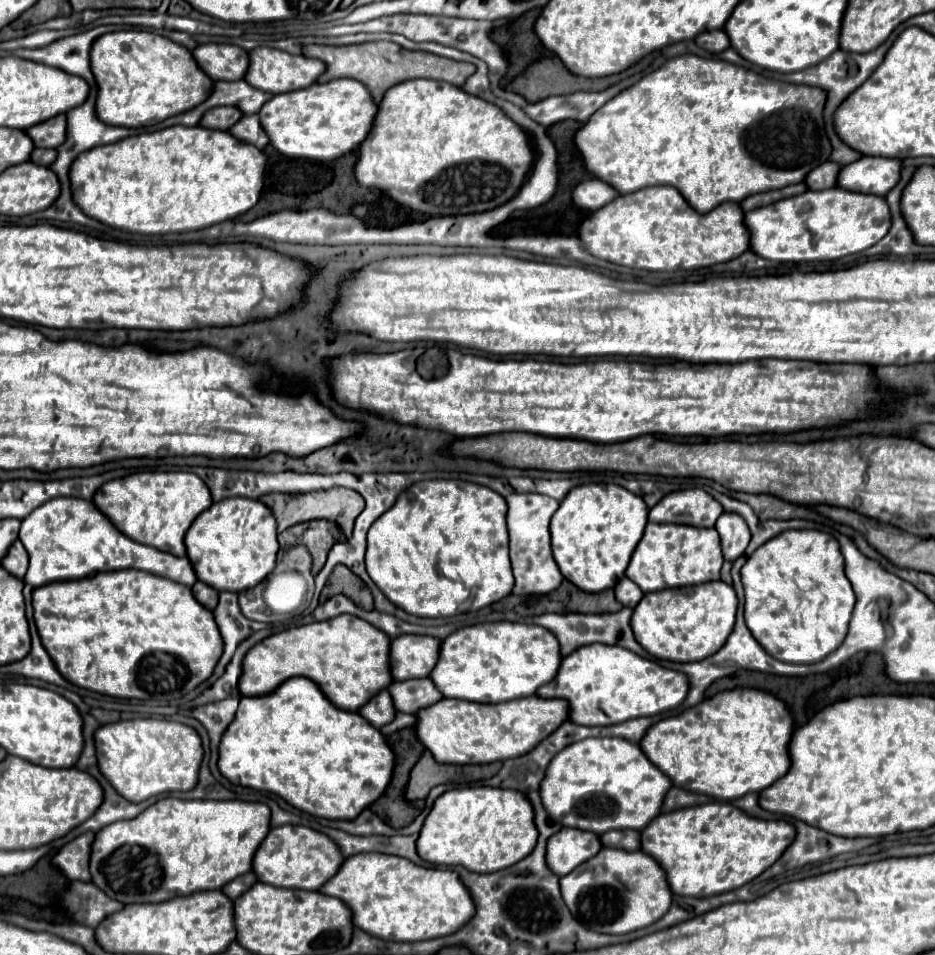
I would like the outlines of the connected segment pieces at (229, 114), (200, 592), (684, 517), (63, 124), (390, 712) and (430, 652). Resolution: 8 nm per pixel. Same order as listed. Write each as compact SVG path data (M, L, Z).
M219 106L219 108L211 108L203 118L201 118L201 126L203 128L213 128L213 130L227 130L231 128L231 124L235 124L243 114L239 112L239 108L235 106Z
M195 582L193 584L193 596L197 598L197 602L201 602L209 610L213 610L217 600L219 600L219 592L215 588L203 584L203 582Z
M689 488L669 492L663 500L659 500L649 510L649 522L673 522L673 524L689 524L689 526L715 526L719 514L723 514L723 506L705 490Z
M59 114L43 124L37 124L27 130L37 148L59 148L67 138L67 116Z
M381 690L377 696L373 696L361 710L359 714L369 720L375 728L383 728L395 718L395 706L391 700L391 694L387 690Z
M403 634L391 640L391 674L393 680L425 678L439 658L439 638Z

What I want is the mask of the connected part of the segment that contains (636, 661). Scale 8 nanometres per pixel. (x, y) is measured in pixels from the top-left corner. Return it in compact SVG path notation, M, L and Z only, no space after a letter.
M589 644L571 652L563 658L555 680L537 690L541 698L565 698L571 708L569 720L583 726L611 726L641 716L655 716L677 708L687 692L689 680L683 672L663 668L631 650L607 644Z

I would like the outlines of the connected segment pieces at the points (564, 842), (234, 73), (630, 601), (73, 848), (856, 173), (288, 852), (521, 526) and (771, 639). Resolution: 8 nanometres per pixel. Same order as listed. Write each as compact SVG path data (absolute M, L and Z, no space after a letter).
M561 828L547 842L547 864L557 876L565 876L603 848L599 836L577 828Z
M201 44L193 56L213 80L241 80L249 66L249 52L235 44Z
M623 578L623 580L619 580L619 584L615 584L615 596L623 606L635 608L639 604L639 600L643 598L643 592L635 582L631 582L629 578Z
M85 832L79 838L65 844L57 856L53 858L53 864L59 866L69 880L81 880L91 882L89 874L89 858L91 858L91 844L95 840L93 832Z
M863 156L853 164L847 164L839 172L839 186L851 188L855 192L871 192L885 196L901 176L901 160Z
M279 826L271 828L267 838L261 842L253 860L253 872L261 882L271 886L319 890L339 872L343 860L339 846L323 832L307 826Z
M509 494L507 496L507 528L509 528L509 556L515 578L513 594L549 594L559 588L563 576L551 554L549 520L559 502L543 494Z
M785 530L747 558L741 568L745 622L771 656L781 662L813 664L839 648L855 606L843 566L839 542L819 530Z

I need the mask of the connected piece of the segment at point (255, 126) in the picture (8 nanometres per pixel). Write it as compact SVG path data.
M257 114L243 116L229 132L231 132L235 138L239 138L239 140L243 140L243 142L249 142L249 144L253 144L253 146L257 146L257 148L265 148L267 142L269 142L269 136L267 136L267 132L263 130Z

